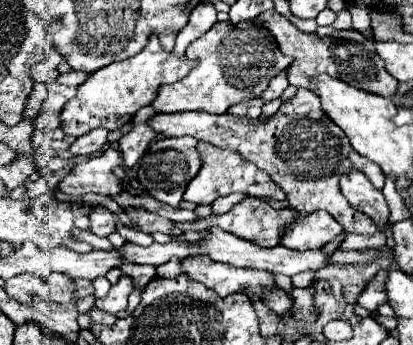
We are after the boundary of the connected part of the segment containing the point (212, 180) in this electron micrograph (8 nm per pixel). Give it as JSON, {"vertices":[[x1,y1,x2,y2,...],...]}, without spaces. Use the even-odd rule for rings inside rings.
{"vertices":[[201,141,197,143,197,151,199,151,203,163,201,163,199,173,191,179,191,183,185,189,185,195,183,195,185,201,207,205,207,203,213,203,217,197,223,197,229,193,253,193,255,197,285,201,283,189,275,181,271,181,271,177,267,173,263,173,257,165,245,161,237,151,219,149,211,143,201,143]]}

